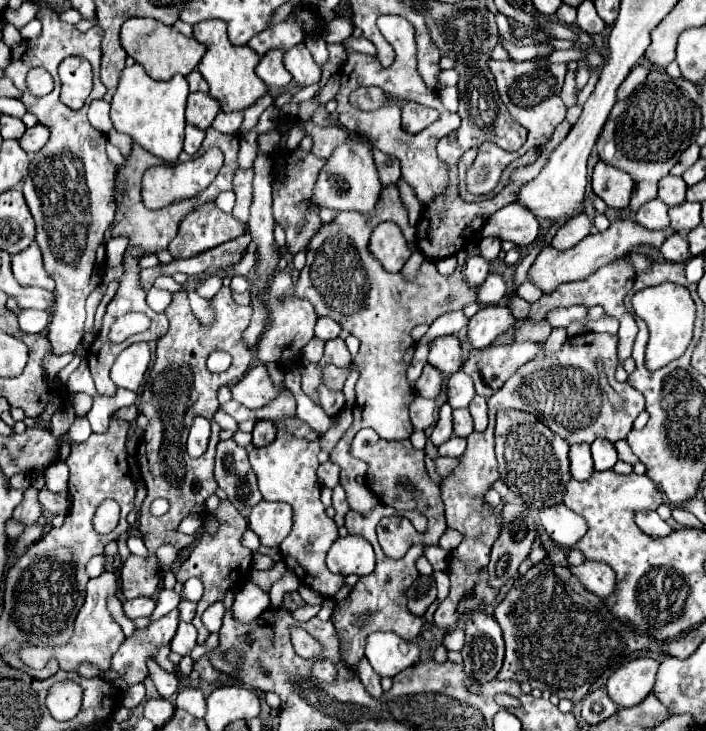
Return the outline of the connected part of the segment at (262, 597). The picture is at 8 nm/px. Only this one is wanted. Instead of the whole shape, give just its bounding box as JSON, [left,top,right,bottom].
[232,582,270,624]

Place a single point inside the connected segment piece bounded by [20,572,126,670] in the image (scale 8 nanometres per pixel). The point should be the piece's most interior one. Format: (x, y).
(96, 637)

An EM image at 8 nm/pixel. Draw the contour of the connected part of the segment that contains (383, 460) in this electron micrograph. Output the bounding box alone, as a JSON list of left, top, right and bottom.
[350,430,446,546]

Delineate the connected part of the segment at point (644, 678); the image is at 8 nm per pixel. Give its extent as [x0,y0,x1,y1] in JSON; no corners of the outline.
[606,658,658,706]

